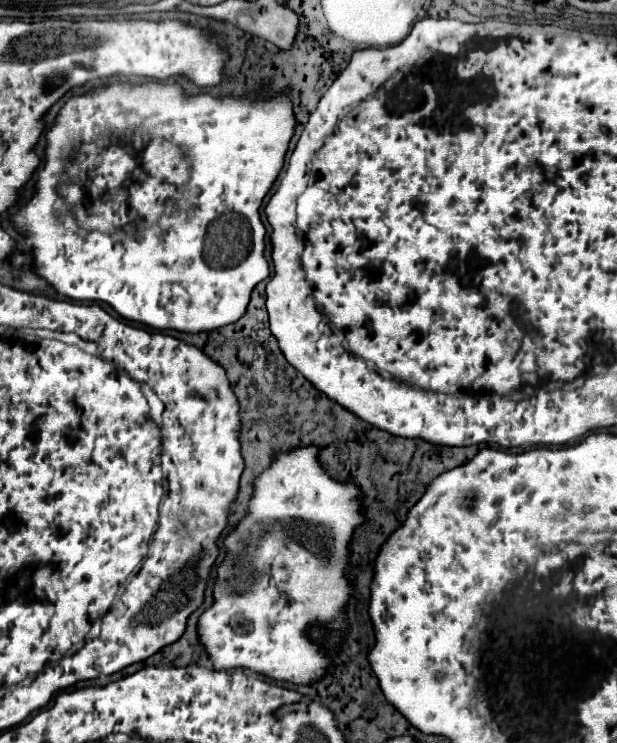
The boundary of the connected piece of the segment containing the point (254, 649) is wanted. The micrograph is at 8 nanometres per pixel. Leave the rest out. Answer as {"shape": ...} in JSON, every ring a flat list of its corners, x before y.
{"shape":[[316,446,278,454,274,464,256,478,248,516,224,538,226,558,218,568,214,604,198,622,200,642,216,668,228,670,244,666,274,680,310,684,316,682,328,666,326,652,312,644,304,630,308,624,320,622,330,630,344,632,344,604,352,592,344,580,348,536,352,536,352,528,356,528,364,516,360,516,358,488,332,480,318,464,316,456]]}

